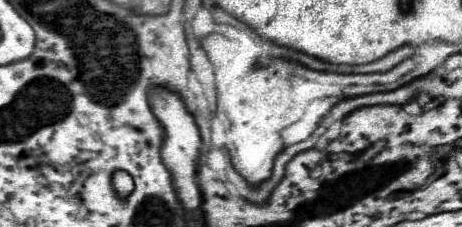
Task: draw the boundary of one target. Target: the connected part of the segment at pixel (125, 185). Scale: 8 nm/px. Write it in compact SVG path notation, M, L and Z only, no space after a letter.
M119 171L113 175L113 187L117 189L119 195L129 195L133 191L133 179L127 173Z

